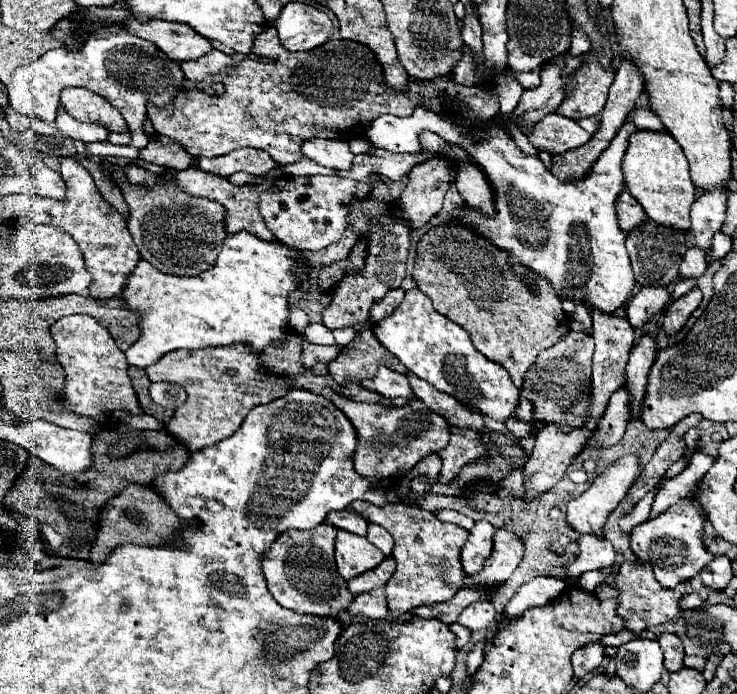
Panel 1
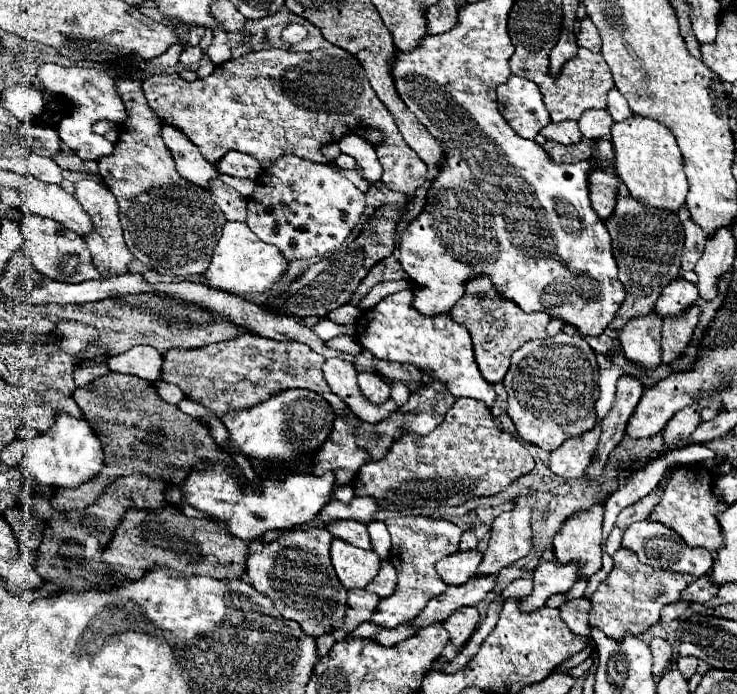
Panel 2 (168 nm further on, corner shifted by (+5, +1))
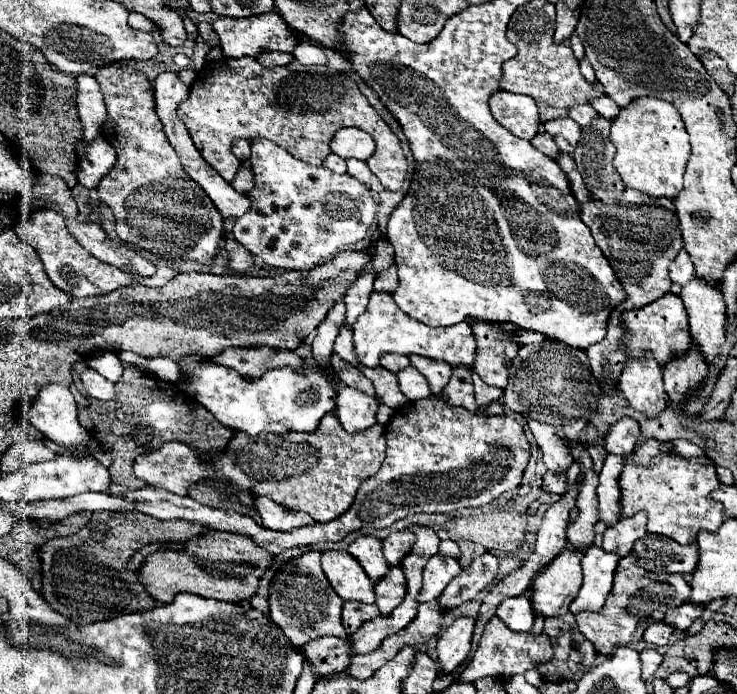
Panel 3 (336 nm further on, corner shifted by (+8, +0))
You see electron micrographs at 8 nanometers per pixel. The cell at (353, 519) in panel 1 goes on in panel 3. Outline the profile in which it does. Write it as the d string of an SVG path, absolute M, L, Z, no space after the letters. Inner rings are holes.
M358 537L350 547L348 553L362 565L366 575L370 577L372 583L380 581L382 577L388 575L390 563L386 561L382 553L382 541L374 537Z

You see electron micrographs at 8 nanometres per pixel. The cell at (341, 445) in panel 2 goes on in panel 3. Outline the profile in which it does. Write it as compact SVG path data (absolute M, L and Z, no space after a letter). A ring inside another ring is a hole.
M328 413L320 419L316 431L308 431L308 433L286 433L286 435L260 433L256 437L250 437L244 431L236 431L234 437L228 441L226 449L216 455L202 455L200 451L194 451L190 445L182 441L168 441L162 443L156 451L136 457L132 471L146 485L166 489L176 495L188 495L188 489L200 481L222 481L228 483L232 489L236 489L236 493L248 491L254 497L264 495L280 505L306 511L314 521L328 523L350 509L360 483L376 475L384 457L386 457L386 437L382 425L374 425L368 431L362 431L360 435L348 435L340 427L336 415Z

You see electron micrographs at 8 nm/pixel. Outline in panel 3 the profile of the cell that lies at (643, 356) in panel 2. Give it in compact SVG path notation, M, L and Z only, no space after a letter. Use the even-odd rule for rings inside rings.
M652 359L626 363L618 387L630 407L644 413L648 419L658 417L666 409L668 397L662 383L662 369L658 363L652 363Z

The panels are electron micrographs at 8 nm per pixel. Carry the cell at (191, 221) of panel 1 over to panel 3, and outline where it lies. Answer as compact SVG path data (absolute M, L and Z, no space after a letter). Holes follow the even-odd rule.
M110 63L106 67L100 67L94 75L100 83L100 91L104 95L104 105L106 105L106 121L102 129L102 137L116 149L118 161L114 169L100 181L98 195L100 199L114 211L116 217L116 233L120 241L132 243L138 249L148 249L156 257L166 257L166 259L192 259L198 265L210 265L216 249L222 243L224 235L224 219L216 211L214 203L208 199L208 195L202 191L200 185L196 185L188 173L182 169L182 163L168 143L162 123L156 115L154 107L154 87L148 81L148 77L128 65L120 63Z

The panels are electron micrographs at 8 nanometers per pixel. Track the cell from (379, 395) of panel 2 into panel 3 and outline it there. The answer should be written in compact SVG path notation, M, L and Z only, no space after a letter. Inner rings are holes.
M342 385L338 391L338 407L336 407L336 417L340 419L340 425L344 427L346 433L356 435L360 431L370 429L376 423L376 411L378 411L378 403L352 389Z

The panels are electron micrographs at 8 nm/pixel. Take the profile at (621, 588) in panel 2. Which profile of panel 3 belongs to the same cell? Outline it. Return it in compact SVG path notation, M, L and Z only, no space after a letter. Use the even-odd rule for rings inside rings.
M636 553L626 555L620 559L616 575L614 575L614 587L598 613L582 611L576 615L576 623L580 633L596 647L598 653L610 655L616 647L632 645L642 639L642 633L648 625L662 621L666 611L670 607L678 607L684 603L690 595L690 587L678 573L648 573L638 565Z

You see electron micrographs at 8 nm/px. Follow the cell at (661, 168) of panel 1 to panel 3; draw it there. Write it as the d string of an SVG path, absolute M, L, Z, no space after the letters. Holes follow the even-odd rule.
M654 97L634 99L628 107L620 109L618 117L612 121L610 141L616 147L614 167L628 187L652 197L666 195L668 199L674 199L680 193L684 169L690 157L690 141L680 113L676 107L670 107L668 101Z

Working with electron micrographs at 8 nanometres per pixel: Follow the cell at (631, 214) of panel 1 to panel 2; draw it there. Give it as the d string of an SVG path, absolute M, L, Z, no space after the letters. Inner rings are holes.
M609 168L605 172L591 172L591 204L599 218L607 220L615 206L617 206L617 196L619 196L619 180L617 174Z

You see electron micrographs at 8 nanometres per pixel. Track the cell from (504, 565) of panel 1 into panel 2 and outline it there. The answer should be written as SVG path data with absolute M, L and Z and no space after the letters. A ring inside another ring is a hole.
M483 574L483 576L473 576L471 580L459 586L447 586L443 594L435 596L423 608L423 614L415 618L415 626L429 626L435 622L443 622L461 606L475 606L485 598L487 592L495 588L495 584L497 584L497 574Z

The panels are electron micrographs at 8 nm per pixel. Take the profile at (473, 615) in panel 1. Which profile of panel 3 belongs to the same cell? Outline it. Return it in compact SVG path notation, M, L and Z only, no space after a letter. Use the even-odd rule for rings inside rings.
M458 617L446 631L440 633L436 651L438 651L438 665L442 673L452 673L468 657L472 631L474 631L474 619Z

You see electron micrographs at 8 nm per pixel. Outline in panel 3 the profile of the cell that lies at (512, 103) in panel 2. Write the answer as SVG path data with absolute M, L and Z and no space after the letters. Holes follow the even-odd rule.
M496 91L490 97L490 111L494 119L516 137L531 141L532 135L538 133L538 107L528 95Z

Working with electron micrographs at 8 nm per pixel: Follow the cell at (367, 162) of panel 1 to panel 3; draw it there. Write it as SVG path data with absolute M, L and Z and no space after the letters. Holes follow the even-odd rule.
M330 153L326 159L324 159L324 167L328 167L330 171L334 173L346 173L346 161L334 153Z

